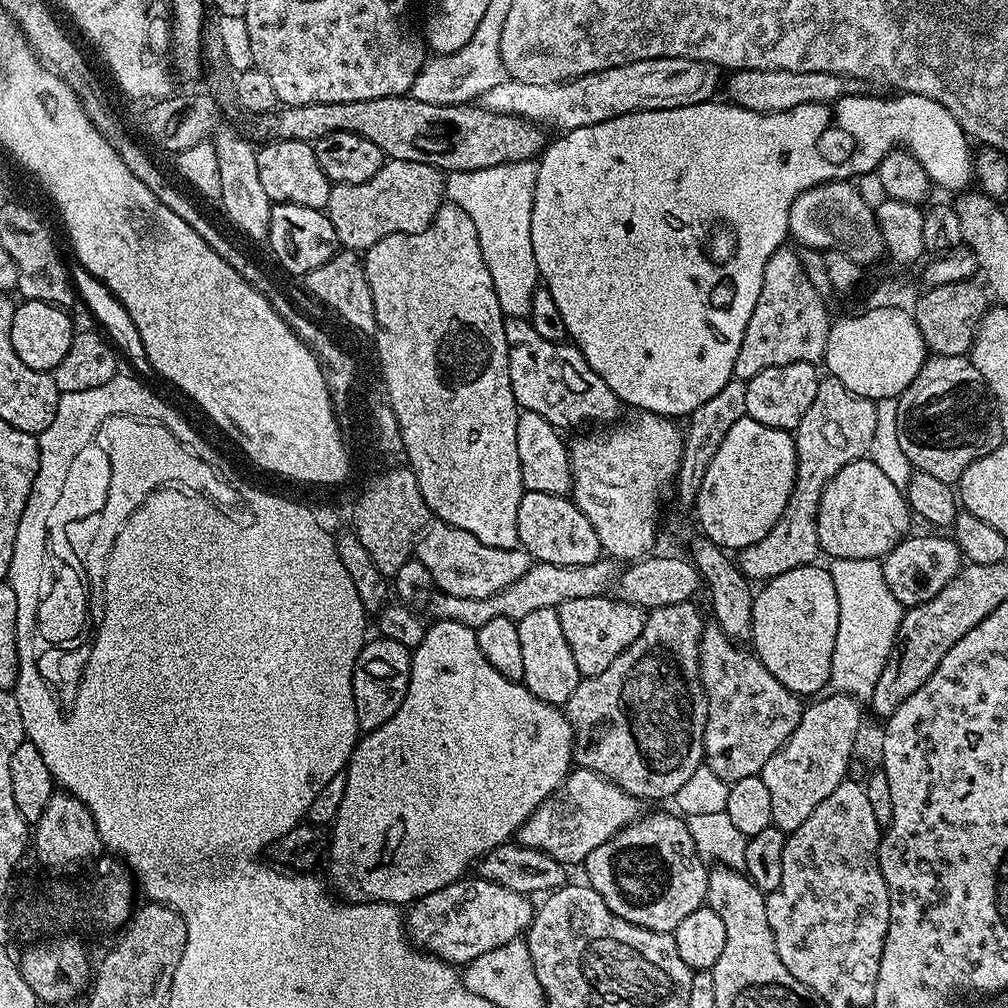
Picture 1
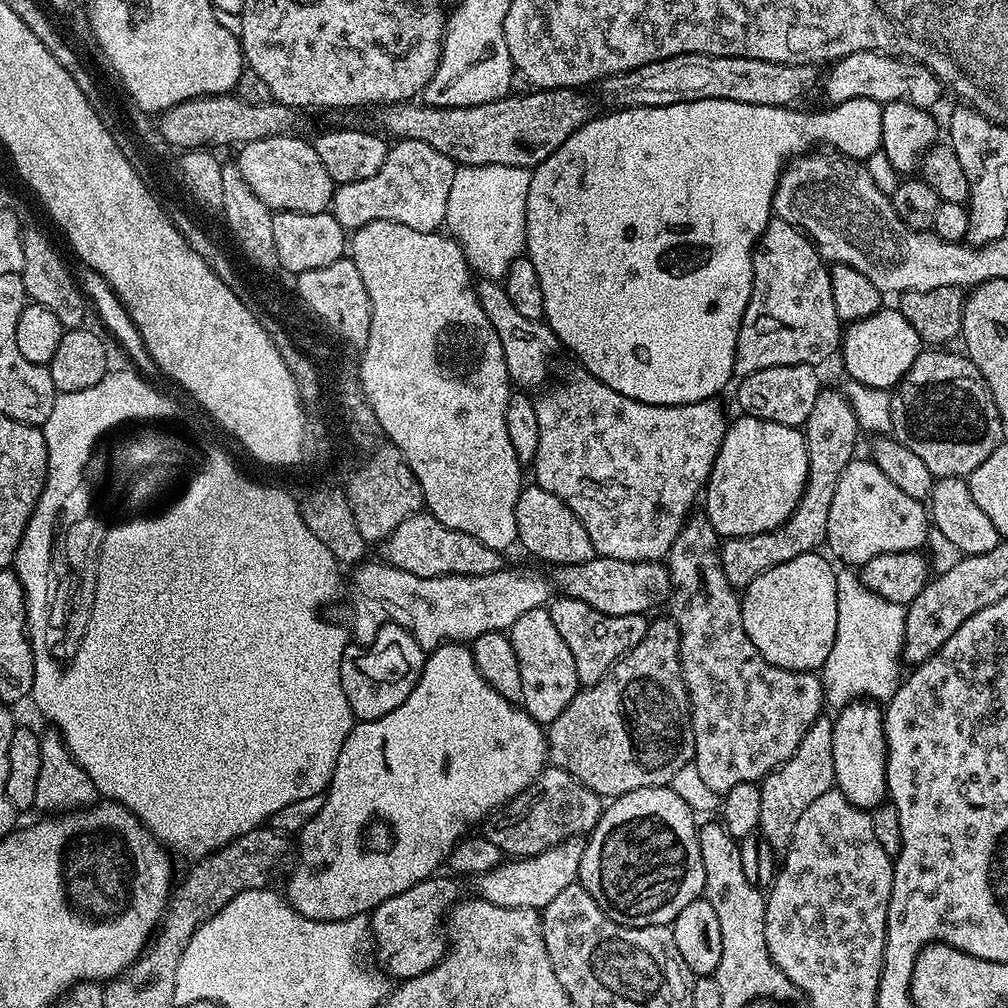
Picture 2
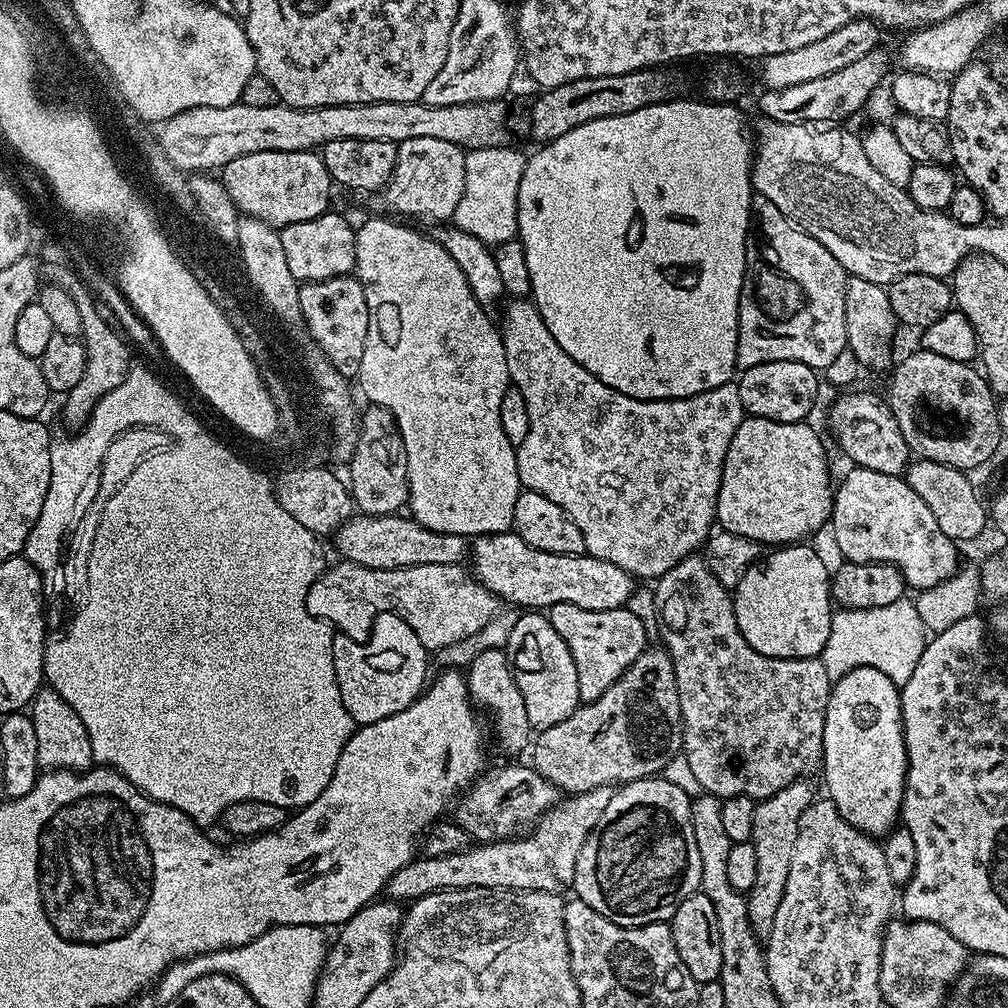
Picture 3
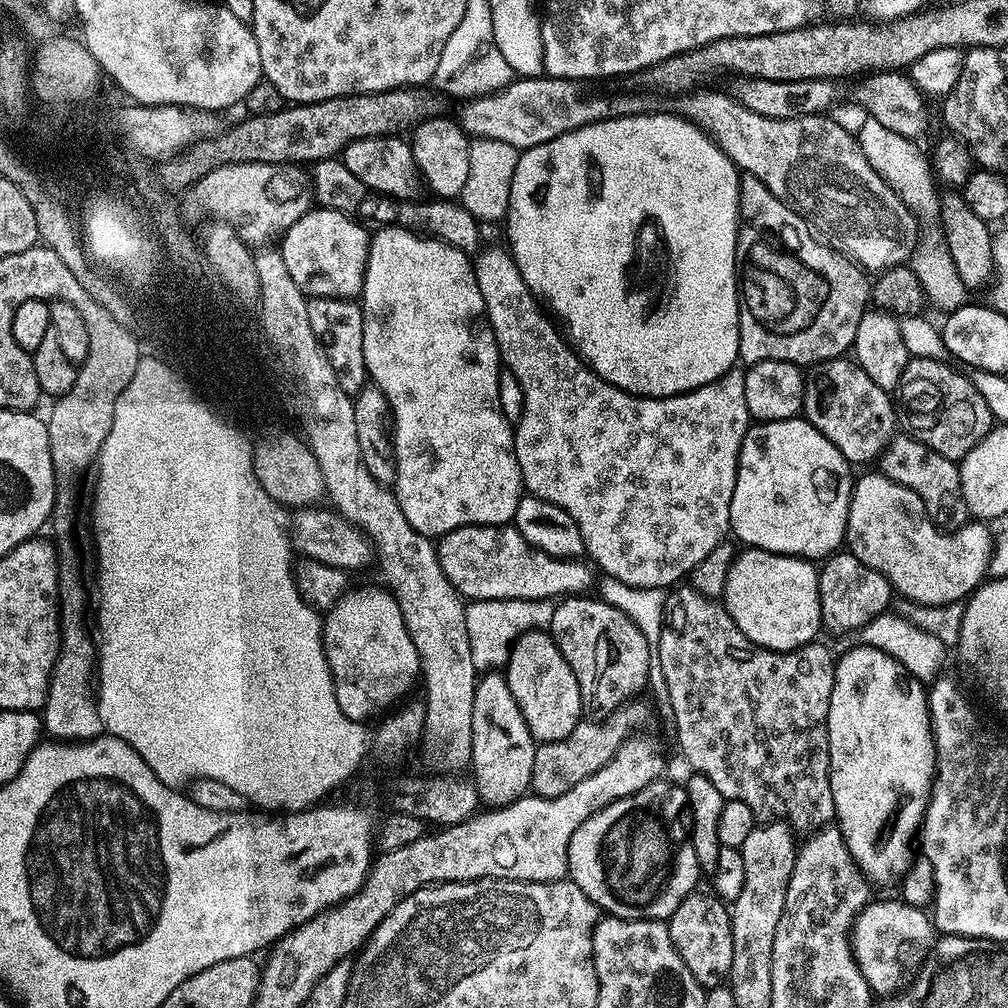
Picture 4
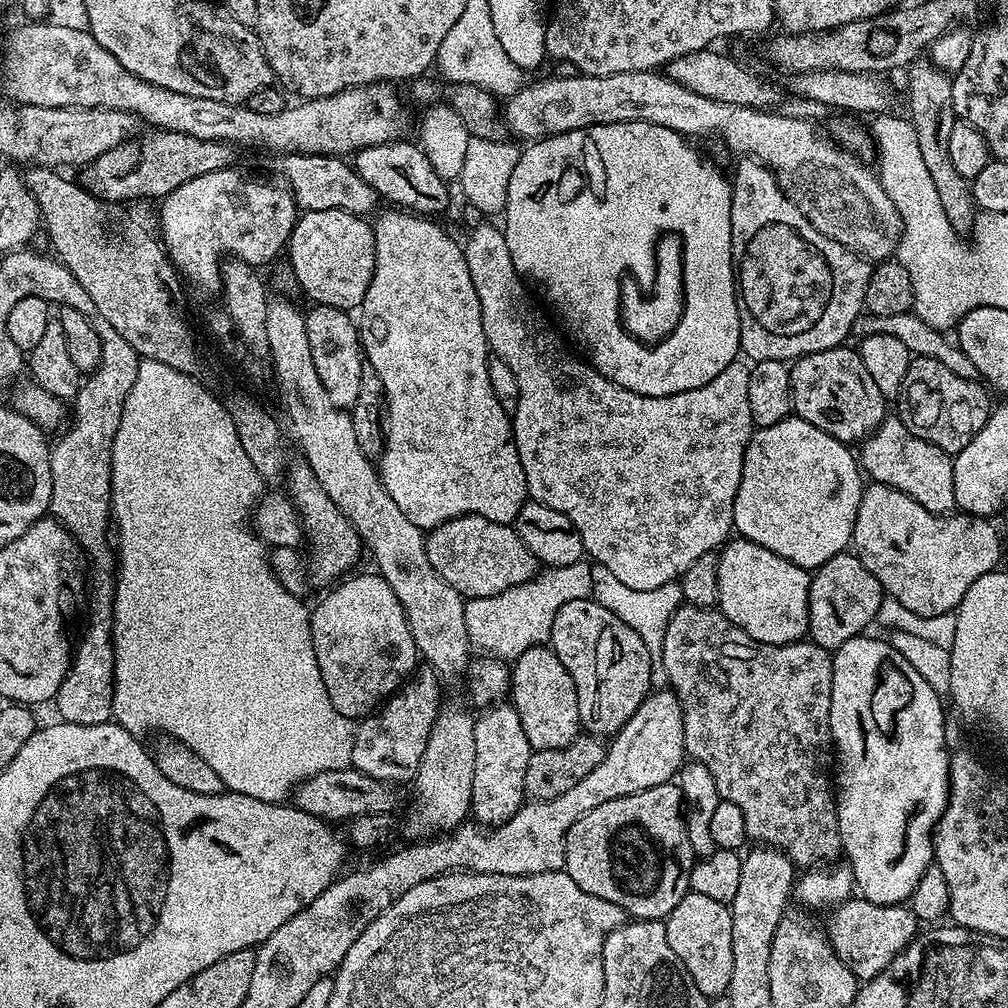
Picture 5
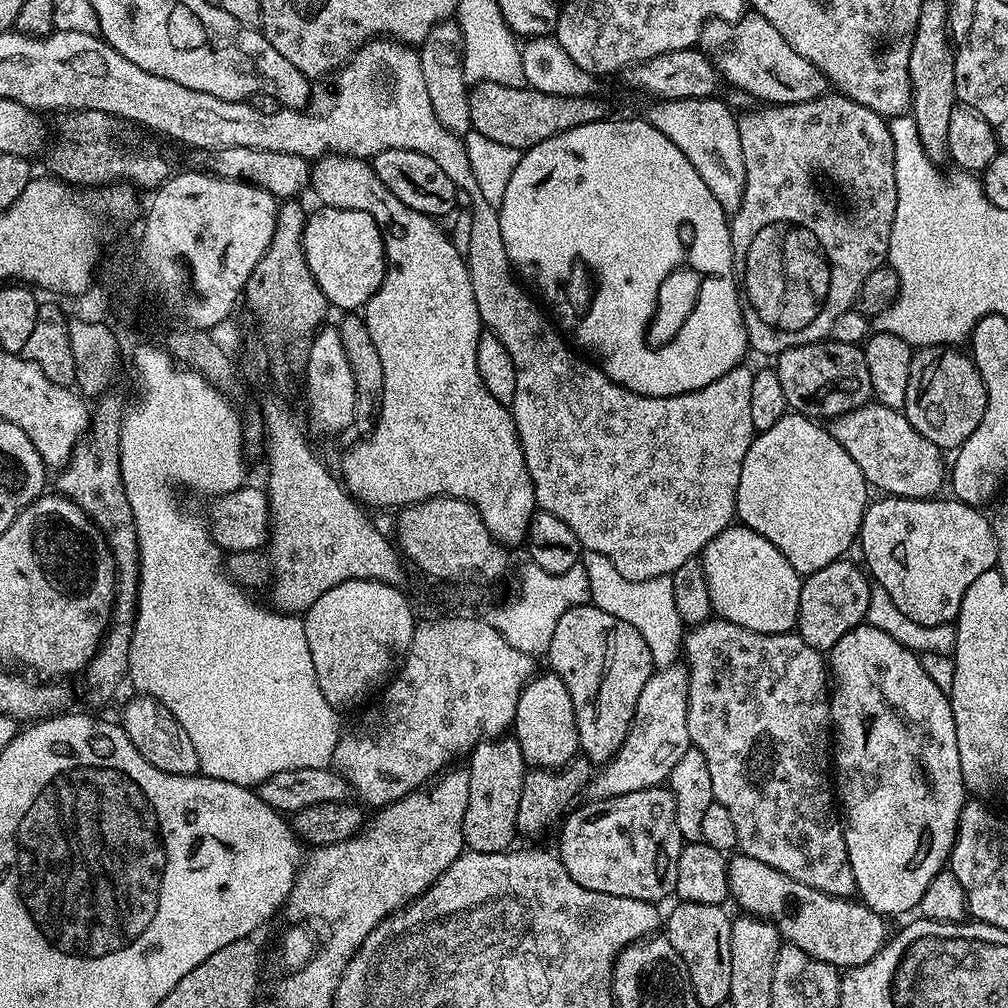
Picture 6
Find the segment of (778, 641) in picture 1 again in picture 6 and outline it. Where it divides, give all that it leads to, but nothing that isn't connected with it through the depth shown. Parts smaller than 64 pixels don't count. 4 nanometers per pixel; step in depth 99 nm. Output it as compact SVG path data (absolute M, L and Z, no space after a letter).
M730 526L704 547L702 563L712 610L719 619L762 634L782 634L795 629L802 576L786 562L774 542L749 528Z

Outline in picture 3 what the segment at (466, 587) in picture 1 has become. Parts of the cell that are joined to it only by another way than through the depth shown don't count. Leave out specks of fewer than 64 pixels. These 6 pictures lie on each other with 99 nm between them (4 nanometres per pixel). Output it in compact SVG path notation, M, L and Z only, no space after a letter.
M354 514L341 528L336 529L334 541L340 556L359 566L374 567L376 570L410 568L419 564L446 566L464 564L470 552L467 539L458 534L442 534L430 530L412 519L408 514L390 516L366 516Z

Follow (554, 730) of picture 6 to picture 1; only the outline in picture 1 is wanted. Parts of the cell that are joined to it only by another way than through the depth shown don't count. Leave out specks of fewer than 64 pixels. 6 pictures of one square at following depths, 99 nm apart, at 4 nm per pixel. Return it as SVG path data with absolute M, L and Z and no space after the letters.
M555 608L534 610L518 622L518 643L522 645L523 685L534 698L547 704L567 705L570 694L581 682L578 666L574 666L574 654L570 654L570 642L562 634L562 622L558 622Z

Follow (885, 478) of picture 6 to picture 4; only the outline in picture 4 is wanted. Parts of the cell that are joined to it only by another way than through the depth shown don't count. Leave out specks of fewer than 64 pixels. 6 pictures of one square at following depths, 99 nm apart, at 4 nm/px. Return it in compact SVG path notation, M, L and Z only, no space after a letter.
M896 434L882 455L883 462L884 476L898 482L898 486L906 486L906 490L914 490L914 494L922 498L928 519L937 528L946 532L955 532L956 529L963 528L969 523L970 515L962 494L957 461L930 450L910 435Z

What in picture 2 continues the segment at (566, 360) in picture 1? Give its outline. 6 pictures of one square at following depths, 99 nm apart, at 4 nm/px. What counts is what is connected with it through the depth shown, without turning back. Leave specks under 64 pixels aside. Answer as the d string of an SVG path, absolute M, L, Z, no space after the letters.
M481 279L476 297L482 310L486 310L486 318L490 318L490 326L494 326L494 334L498 334L498 342L502 342L509 381L520 390L539 389L545 383L544 367L548 364L548 356L554 355L556 348L561 347L560 339L552 333L547 323L525 318L514 307L511 291L505 290L499 283Z

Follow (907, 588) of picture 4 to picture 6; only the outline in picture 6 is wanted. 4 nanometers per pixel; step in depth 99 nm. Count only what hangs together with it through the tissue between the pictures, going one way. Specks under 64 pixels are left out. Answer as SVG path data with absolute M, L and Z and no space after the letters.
M885 495L876 499L864 512L858 537L858 552L860 548L864 555L863 567L867 575L886 590L902 614L914 622L926 627L952 624L960 613L966 590L970 590L970 582L974 582L978 574L986 574L996 568L996 539L989 517L983 516L979 507L964 504L957 498L911 500L905 496Z

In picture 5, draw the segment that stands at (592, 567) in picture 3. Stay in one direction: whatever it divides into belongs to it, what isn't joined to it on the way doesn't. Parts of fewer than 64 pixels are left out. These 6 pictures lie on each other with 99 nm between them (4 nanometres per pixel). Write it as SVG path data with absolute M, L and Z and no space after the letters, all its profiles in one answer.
M455 516L452 520L442 522L438 527L431 529L425 535L424 545L430 558L430 566L434 566L440 577L450 586L454 586L454 590L458 590L465 598L502 594L511 587L527 582L538 572L537 560L530 554L530 550L526 550L515 527L512 524L499 524L490 518Z

